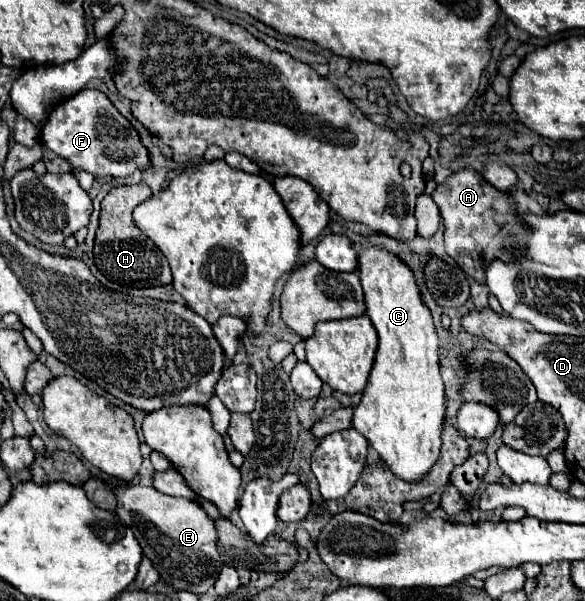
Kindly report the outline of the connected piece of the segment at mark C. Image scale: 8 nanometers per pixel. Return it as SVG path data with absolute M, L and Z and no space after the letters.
M361 252L359 278L365 292L367 316L371 318L379 334L379 348L369 376L369 384L363 392L361 402L355 408L353 428L369 440L369 444L379 452L383 464L387 464L387 468L397 478L407 482L419 482L439 460L441 432L445 420L445 386L439 372L439 340L433 316L427 304L423 302L413 270L399 256L391 252Z

